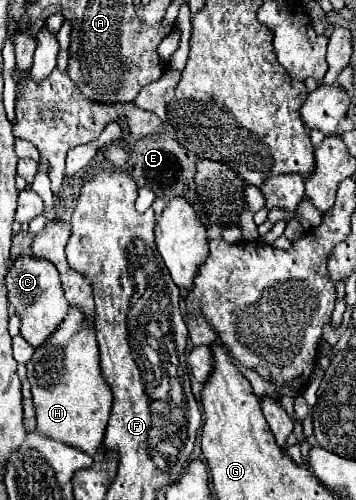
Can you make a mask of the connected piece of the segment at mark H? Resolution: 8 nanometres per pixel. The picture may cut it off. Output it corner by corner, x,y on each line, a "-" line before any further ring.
69,305
67,317
61,321
55,333
39,345
27,363
27,379
31,383
33,403
37,411
37,431
73,445
87,455
95,455
103,441
105,425
111,413
113,395
101,373
97,331
85,325
81,309

